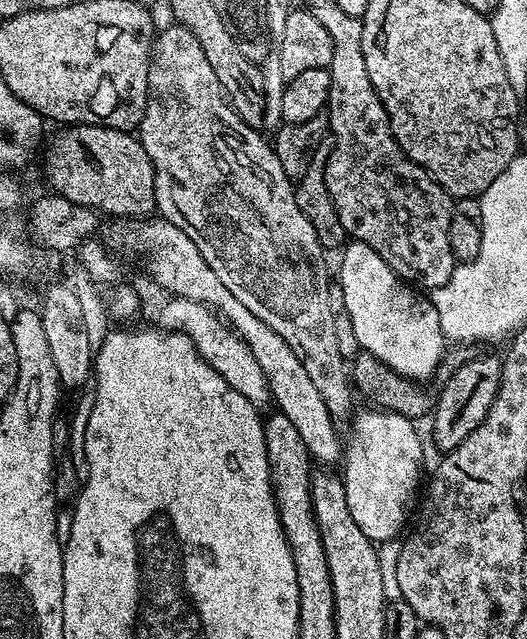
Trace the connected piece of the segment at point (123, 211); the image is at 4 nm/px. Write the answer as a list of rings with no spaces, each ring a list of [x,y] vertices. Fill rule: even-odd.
[[[73,124],[63,129],[62,136],[90,149],[92,160],[98,167],[100,175],[95,178],[97,191],[90,202],[93,209],[109,212],[112,218],[148,218],[156,212],[152,163],[131,131],[103,128],[101,124]]]

